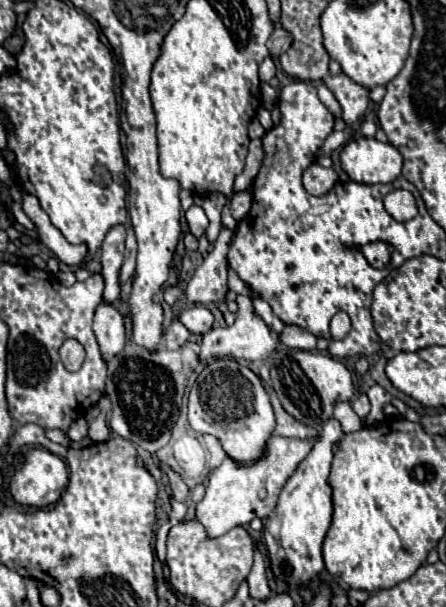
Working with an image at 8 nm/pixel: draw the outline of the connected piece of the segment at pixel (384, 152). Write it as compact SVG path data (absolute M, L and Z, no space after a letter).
M376 138L350 140L340 152L340 164L354 182L390 184L402 172L402 154Z

